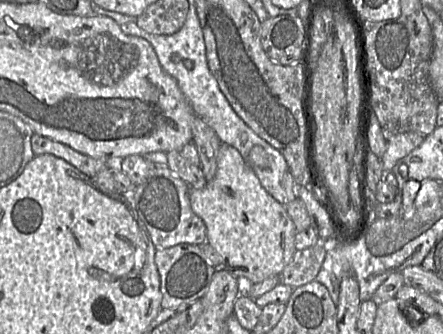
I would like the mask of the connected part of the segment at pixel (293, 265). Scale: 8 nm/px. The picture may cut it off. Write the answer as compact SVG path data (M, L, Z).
M319 238L314 245L303 250L296 250L291 261L279 275L252 284L248 296L256 299L279 284L296 288L315 280L325 259L324 245L325 240Z

